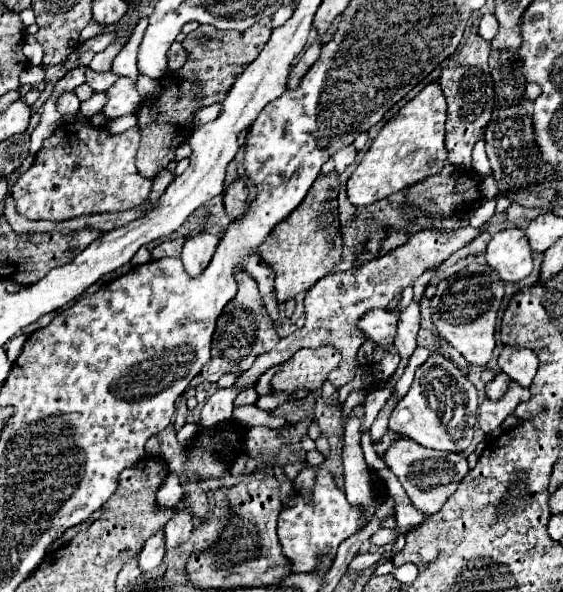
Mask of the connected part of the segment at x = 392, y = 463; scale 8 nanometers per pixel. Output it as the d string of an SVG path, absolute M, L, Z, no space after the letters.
M400 437L398 441L394 441L392 447L386 451L384 461L404 485L414 507L430 515L440 511L444 501L448 501L448 497L458 489L458 465L468 465L466 459L458 453L426 449L422 445L416 445L416 441L408 437Z

